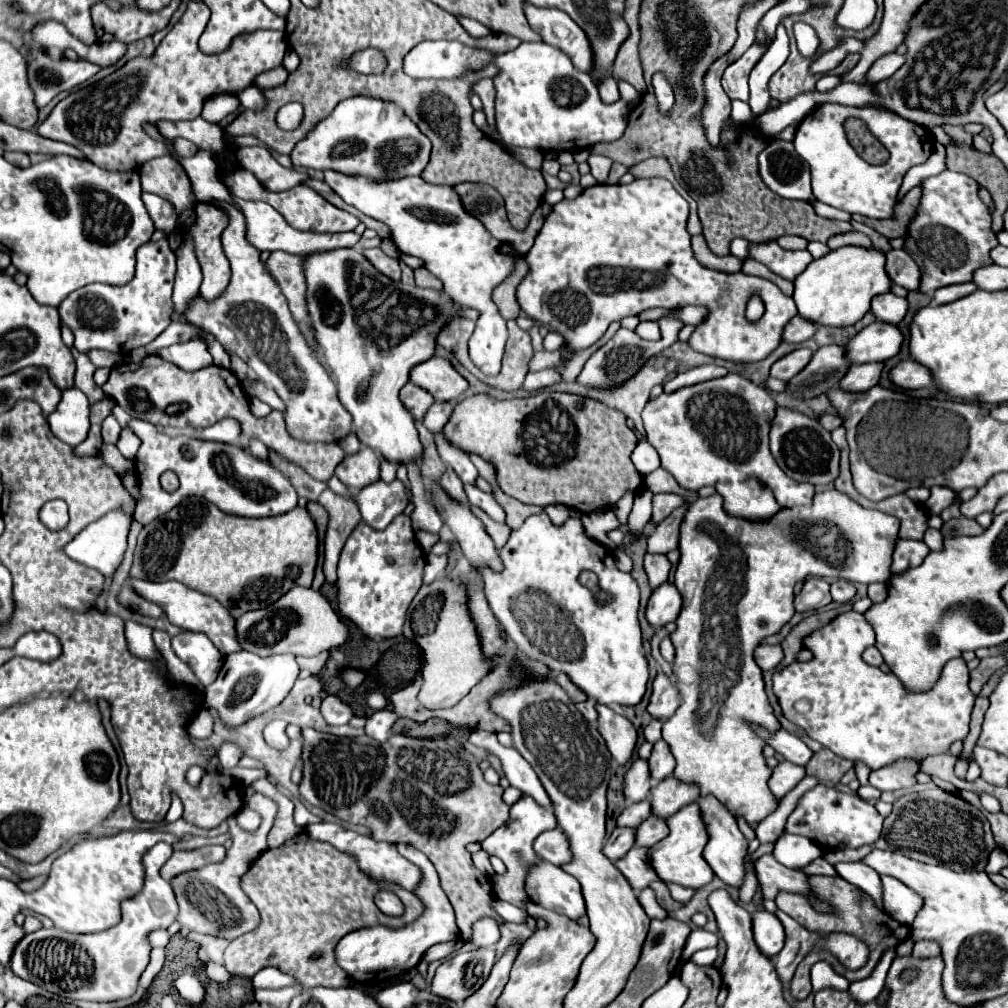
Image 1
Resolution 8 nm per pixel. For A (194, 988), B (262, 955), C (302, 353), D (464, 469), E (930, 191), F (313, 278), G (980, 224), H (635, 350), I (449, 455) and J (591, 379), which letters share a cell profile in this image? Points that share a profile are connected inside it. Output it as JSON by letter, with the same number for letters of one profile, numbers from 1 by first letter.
{"A":1,"B":2,"C":3,"D":4,"E":5,"F":6,"G":5,"H":7,"I":4,"J":7}

